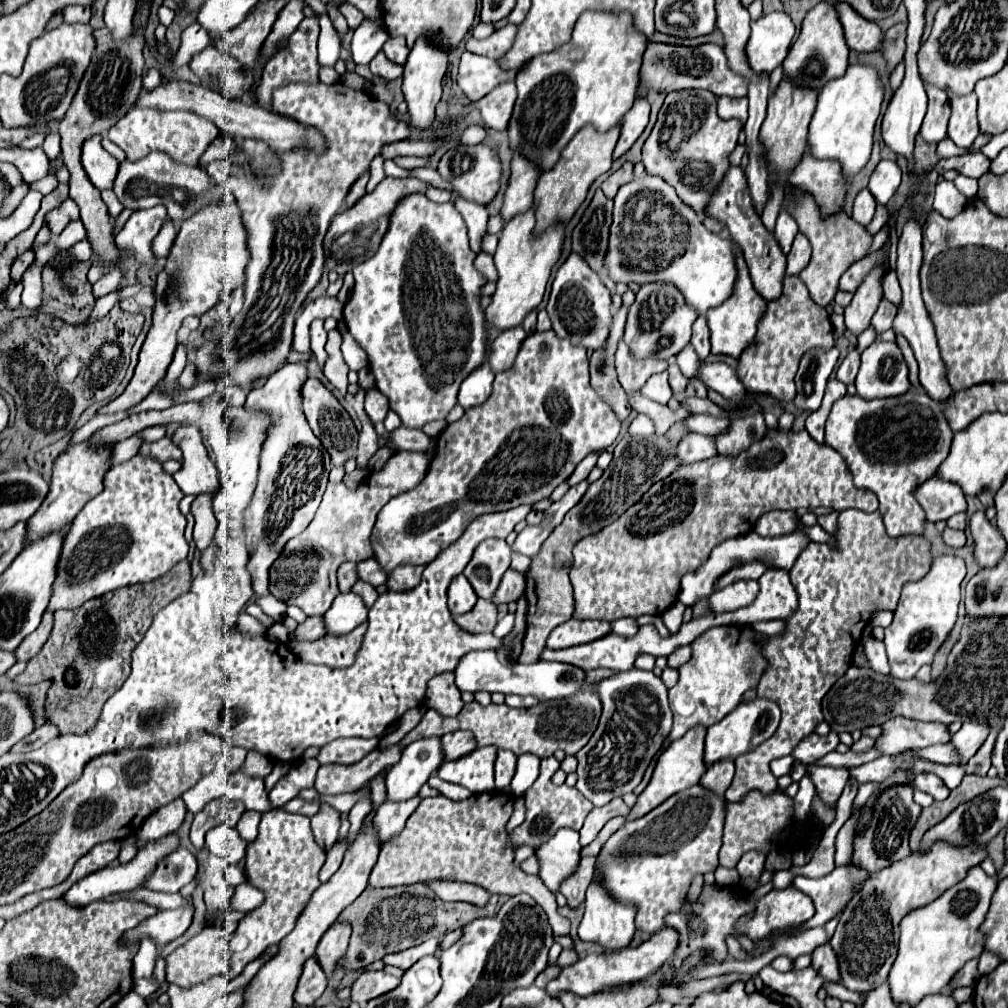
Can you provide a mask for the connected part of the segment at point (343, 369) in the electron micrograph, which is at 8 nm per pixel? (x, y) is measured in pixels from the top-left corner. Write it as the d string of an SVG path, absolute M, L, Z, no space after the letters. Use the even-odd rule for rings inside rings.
M334 329L328 333L328 341L326 341L326 353L328 353L328 359L324 363L324 377L342 393L346 395L346 389L348 389L348 365L344 363L342 359L342 351L340 351L340 345L342 345L342 337L340 333Z

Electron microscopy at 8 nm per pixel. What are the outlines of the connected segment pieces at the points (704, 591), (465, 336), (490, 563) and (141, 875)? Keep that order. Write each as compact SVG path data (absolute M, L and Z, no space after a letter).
M794 531L794 533L788 533L788 535L780 535L780 537L760 537L758 533L746 533L746 535L738 535L738 537L732 537L728 541L722 541L708 557L708 561L704 565L700 565L700 569L694 569L694 571L688 571L684 577L682 577L682 591L678 595L678 599L692 607L696 601L704 599L704 597L710 597L714 591L716 591L716 583L722 575L726 575L730 569L738 567L738 565L746 565L746 563L752 563L752 561L760 561L764 563L766 567L776 567L776 569L784 569L788 571L792 567L792 563L796 561L796 555L800 555L800 551L808 545L810 541L806 539L806 535Z
M414 193L394 209L390 229L376 255L354 269L356 285L344 305L344 323L354 341L366 351L376 387L388 397L390 409L402 419L404 427L420 429L428 421L446 419L456 405L460 383L486 363L488 331L480 309L480 291L488 281L474 267L474 259L476 253L468 245L464 219L454 205L438 205L422 193Z
M486 539L478 545L472 561L464 569L464 575L478 597L490 599L508 567L510 545L504 539Z
M168 835L160 841L152 841L148 843L142 851L138 851L138 855L126 863L126 865L118 865L118 867L106 867L106 869L100 869L96 873L90 873L88 877L80 879L78 885L74 885L66 895L64 899L72 905L72 907L84 907L96 899L106 899L110 897L112 893L120 893L120 891L128 891L128 889L138 889L142 887L142 883L146 881L146 877L150 877L150 873L154 871L156 867L156 861L160 861L162 857L166 857L168 853L172 853L174 849L178 847L178 837L176 835Z

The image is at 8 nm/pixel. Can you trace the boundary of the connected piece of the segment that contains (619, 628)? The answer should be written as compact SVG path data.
M624 617L624 619L612 621L612 629L614 629L614 633L618 633L618 635L634 635L634 633L638 631L638 625L636 625L636 619Z

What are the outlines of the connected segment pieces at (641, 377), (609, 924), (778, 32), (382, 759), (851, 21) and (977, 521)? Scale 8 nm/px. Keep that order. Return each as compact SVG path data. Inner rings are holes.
M620 340L615 353L615 366L620 385L624 387L626 395L640 391L642 385L656 373L662 373L668 369L668 361L660 361L656 357L646 359L634 359L630 355L628 345Z
M594 879L592 885L588 887L588 893L586 893L586 913L584 913L584 919L578 927L578 937L592 939L594 943L600 943L602 947L606 947L606 951L616 951L616 949L628 947L632 941L632 935L636 931L634 917L636 917L636 909L614 901L608 895L608 891L604 889L602 879Z
M774 11L752 21L752 33L746 45L748 65L756 73L772 73L788 55L796 27L784 11Z
M396 743L386 749L370 751L362 761L354 765L322 765L316 773L314 789L318 793L328 793L328 795L358 791L368 781L372 781L380 771L396 765L400 761L402 749L404 745Z
M836 3L836 11L840 15L842 27L844 27L844 37L846 43L852 51L858 53L870 53L870 51L880 51L882 49L882 39L884 33L882 29L872 23L872 21L864 21L850 5L846 3Z
M982 511L974 513L970 519L970 529L974 537L974 557L980 563L980 567L994 567L1006 549L1006 541L998 527L992 527L992 523L986 519Z

